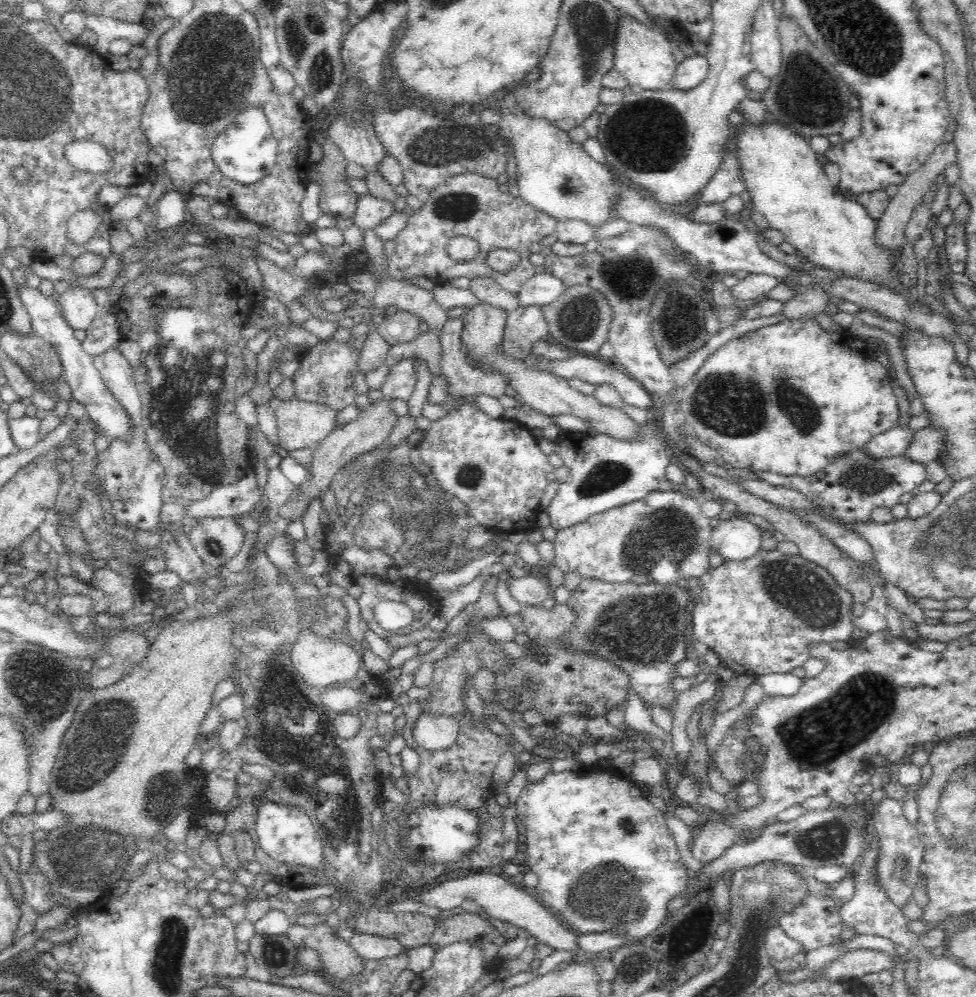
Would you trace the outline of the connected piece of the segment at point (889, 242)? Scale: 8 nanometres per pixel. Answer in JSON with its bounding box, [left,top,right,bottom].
[875,137,957,250]

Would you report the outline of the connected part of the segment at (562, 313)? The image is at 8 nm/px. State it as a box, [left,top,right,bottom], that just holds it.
[542,285,612,356]

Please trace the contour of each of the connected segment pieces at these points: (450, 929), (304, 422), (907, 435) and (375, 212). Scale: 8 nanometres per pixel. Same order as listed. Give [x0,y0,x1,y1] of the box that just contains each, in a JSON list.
[[430,912,507,981],[274,396,341,451],[862,424,917,458],[351,195,395,229]]

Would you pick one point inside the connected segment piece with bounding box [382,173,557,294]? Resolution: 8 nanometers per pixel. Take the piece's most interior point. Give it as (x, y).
(472, 205)

